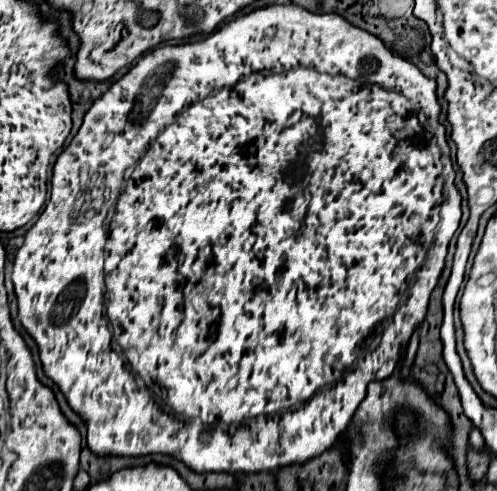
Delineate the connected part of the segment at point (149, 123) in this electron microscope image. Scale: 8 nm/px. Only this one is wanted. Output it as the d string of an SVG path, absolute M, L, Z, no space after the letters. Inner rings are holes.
M274 4L274 6L264 6L264 8L258 8L258 10L254 10L254 12L250 12L250 14L246 14L246 16L240 16L240 18L236 18L236 20L232 20L232 22L228 22L228 24L224 24L224 26L222 26L222 28L220 28L220 30L216 30L216 32L212 32L212 34L210 34L210 36L208 36L208 38L204 38L204 40L200 40L200 42L194 42L194 44L182 44L182 46L160 46L160 48L156 48L156 50L154 50L154 52L150 52L150 54L148 54L148 56L144 56L144 58L142 58L142 60L140 60L140 62L138 62L138 64L136 64L136 66L132 66L132 68L130 68L130 70L128 70L128 72L126 72L126 74L124 74L124 76L122 76L122 78L120 78L120 80L116 80L116 82L114 82L114 84L112 84L112 88L110 88L110 90L108 90L108 92L106 92L106 94L102 94L102 96L100 96L100 98L98 98L98 100L96 100L96 102L94 102L94 104L92 104L92 108L90 108L90 110L88 110L88 112L86 112L86 116L84 116L84 122L82 122L82 126L80 126L80 130L78 130L78 134L76 134L76 136L74 136L74 140L72 140L72 142L70 142L70 146L68 146L68 148L66 148L66 150L64 150L64 152L62 152L62 154L60 154L60 156L58 156L58 160L56 160L56 164L54 164L54 176L52 176L52 194L50 194L50 200L48 200L48 204L46 204L46 206L44 206L44 210L42 210L42 214L40 214L40 216L38 216L38 220L36 220L36 224L34 224L34 226L32 226L32 228L30 228L30 230L28 230L28 232L26 232L26 240L24 240L24 244L22 244L22 246L20 246L20 250L18 250L18 254L16 254L16 262L14 262L14 274L12 274L12 282L14 282L14 290L16 290L16 296L18 296L18 314L20 314L20 320L22 320L22 326L24 326L24 328L26 328L26 330L28 330L28 332L30 332L30 336L32 336L32 338L34 338L34 340L36 340L36 342L38 342L38 348L40 348L40 360L42 360L42 364L44 364L44 372L46 372L46 376L48 376L48 378L50 378L50 380L54 380L54 382L56 382L56 384L58 384L58 386L60 386L60 390L62 390L62 392L64 392L64 396L66 396L66 398L68 398L68 402L70 402L70 406L72 406L72 408L74 408L74 410L76 410L76 412L78 412L78 414L80 414L80 416L82 416L82 418L84 418L84 420L86 420L86 424L88 424L88 434L86 434L86 438L88 438L88 446L90 446L90 450L92 450L92 448L94 448L94 446L96 446L96 448L98 448L98 450L94 450L94 452L96 452L96 454L116 454L116 456L144 456L144 454L170 454L170 456L176 456L176 458L180 458L180 460L182 460L182 462L184 462L184 464L186 464L186 466L188 466L188 468L192 468L192 470L194 470L194 472L200 472L200 474L202 474L202 472L262 472L262 470L276 470L276 468L278 468L278 466L286 466L286 464L294 464L294 462L304 462L304 460L310 460L310 458L312 458L312 456L318 456L318 454L320 454L320 452L324 452L324 450L328 450L328 448L330 448L330 446L332 446L332 444L334 444L334 442L336 442L336 438L338 438L338 436L340 436L340 432L342 432L342 430L344 430L344 428L346 428L346 426L348 426L348 422L350 422L350 418L352 418L352 416L354 416L354 412L356 412L356 408L358 408L358 406L360 406L360 402L362 402L362 400L364 400L364 396L366 396L366 386L368 386L368 382L372 382L372 380L382 380L382 378L384 378L384 376L390 376L390 374L392 374L392 370L394 370L394 366L396 366L396 362L398 362L398 356L400 356L400 350L402 350L402 346L404 346L404 345L407 345L407 344L408 344L408 343L409 343L409 341L410 341L410 339L411 339L411 336L412 336L412 330L414 330L414 326L416 326L416 322L422 322L422 320L424 320L424 314L426 314L426 306L428 306L428 298L430 298L430 292L432 292L432 290L434 290L434 286L436 286L436 282L438 282L438 276L440 276L440 272L442 272L442 268L444 268L444 260L446 260L446 252L448 252L448 244L450 244L450 238L452 238L452 236L454 236L454 232L456 232L456 228L458 228L458 226L460 226L460 221L461 221L461 217L462 217L462 211L461 211L461 203L462 203L462 197L461 197L461 194L460 194L460 192L459 192L459 191L458 191L458 190L456 190L456 188L454 188L454 180L455 180L455 171L453 171L453 172L452 172L452 173L451 173L451 172L449 172L449 173L448 173L448 174L447 174L447 177L446 177L446 180L445 180L445 184L444 184L444 178L442 178L442 162L440 162L440 158L442 158L442 152L440 152L440 148L438 148L438 138L436 138L436 136L442 136L442 134L444 134L444 128L442 128L442 126L440 126L440 122L438 122L438 114L440 114L440 104L438 104L438 100L436 100L436 82L434 82L434 80L432 80L432 78L426 78L426 76L424 76L424 74L422 74L422 72L420 72L420 70L418 70L418 68L416 68L416 66L414 66L414 64L412 64L412 62L408 62L408 60L406 60L406 58L402 58L402 56L396 56L396 54L392 54L392 52L390 52L390 50L388 50L388 48L386 48L386 46L384 46L384 44L382 44L382 40L380 40L380 38L376 38L376 36L374 36L374 34L368 34L368 32L364 32L364 30L360 30L360 28L356 28L356 26L352 26L352 24L350 24L350 22L346 22L346 20L344 20L344 18L342 18L342 16L338 16L338 14L312 14L312 12L308 12L308 10L304 10L304 8L300 8L300 6L296 6L296 4L284 4L284 6L282 6L282 4ZM130 166L134 166L134 172L132 172L132 178L130 178L130 182L126 182L126 188L124 188L124 190L122 190L122 186L124 186L124 172L126 172L126 168L130 168ZM394 202L396 202L396 218L394 218L394 220L392 220L392 218L388 218L388 216L384 216L384 214L380 214L380 212L388 212L388 208L392 208L392 204L394 204ZM114 204L116 204L116 214L114 214L114 218L112 218L112 220L110 220L110 226L108 226L108 232L106 232L106 216L108 216L108 210L110 210L110 208L112 208L112 206L114 206ZM112 338L114 338L114 342L116 342L116 344L118 344L118 346L120 346L120 350L122 350L122 352L124 352L124 354L122 354L122 352L118 352L118 350L114 350L114 348L112 348ZM286 370L295 370L295 381L291 381L291 382L290 382L290 374L288 374L288 372L286 372ZM134 372L138 372L138 376L140 376L140 378L142 378L142 380L144 380L144 382L146 382L146 384L148 384L148 388L150 388L150 390L152 390L152 392L156 392L156 394L158 394L158 396L160 396L160 400L162 400L162 404L164 404L164 406L168 406L168 408L170 408L170 412L180 412L180 416L182 416L182 418L186 418L186 420L182 420L182 418L180 418L180 416L174 416L174 414L168 414L168 412L164 412L164 406L162 406L162 404L160 404L160 402L156 402L156 400L154 400L154 394L152 394L152 392L150 392L150 390L148 390L148 388L146 388L146 384L144 384L144 382L142 382L142 380L140 380L140 378L138 378L138 376L136 376L136 374L134 374ZM324 386L328 386L328 388L326 388L326 398L312 398L312 394L316 394L316 392L318 392L318 390L320 390L320 388L324 388ZM254 418L256 418L256 426L248 426L248 424L250 424L250 422L252 422L252 420L254 420ZM206 424L238 424L238 426L236 426L236 428L210 428L210 426L206 426Z

